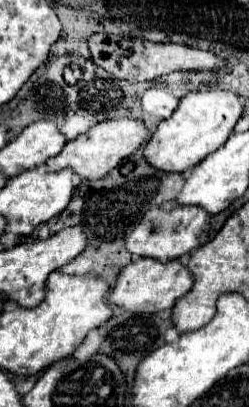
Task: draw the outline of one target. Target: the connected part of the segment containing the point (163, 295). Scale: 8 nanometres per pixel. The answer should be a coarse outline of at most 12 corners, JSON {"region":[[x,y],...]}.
{"region":[[138,258],[108,302],[132,314],[174,308],[194,278],[180,260]]}

